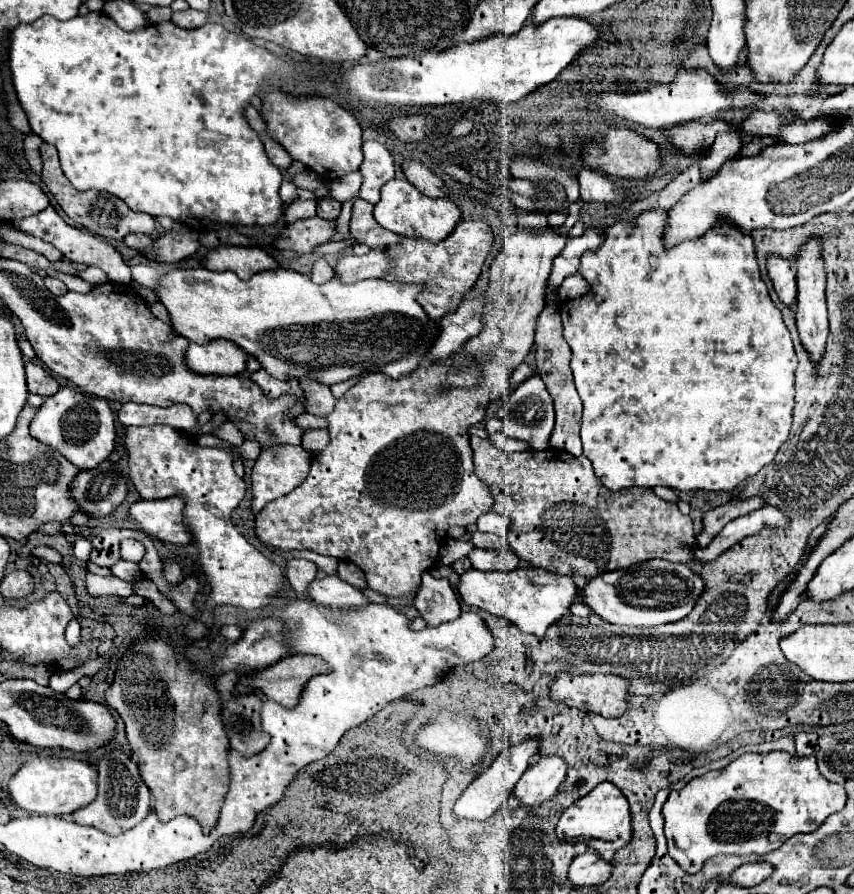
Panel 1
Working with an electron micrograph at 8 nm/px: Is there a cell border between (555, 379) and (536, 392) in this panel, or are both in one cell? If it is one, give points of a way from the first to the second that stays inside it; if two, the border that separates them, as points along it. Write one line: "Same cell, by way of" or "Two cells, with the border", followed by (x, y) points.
Two cells, with the border (537, 374), (543, 379), (543, 382), (546, 384), (548, 393), (550, 393), (551, 398), (554, 402), (555, 425), (554, 430), (550, 435), (549, 448)

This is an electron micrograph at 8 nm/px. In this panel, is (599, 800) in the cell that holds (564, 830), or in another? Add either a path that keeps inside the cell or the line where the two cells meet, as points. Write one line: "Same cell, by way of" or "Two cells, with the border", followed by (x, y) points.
Same cell, by way of (584, 816)

